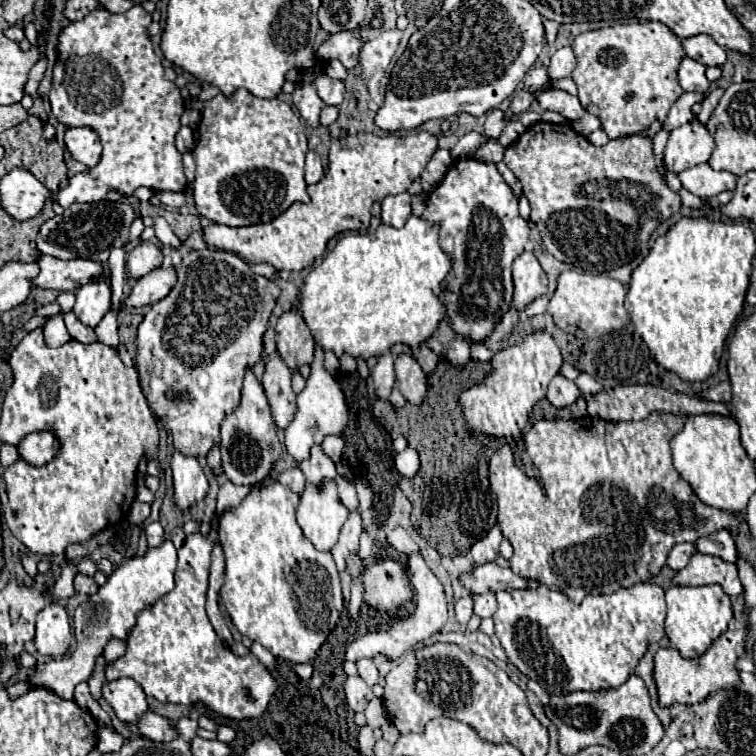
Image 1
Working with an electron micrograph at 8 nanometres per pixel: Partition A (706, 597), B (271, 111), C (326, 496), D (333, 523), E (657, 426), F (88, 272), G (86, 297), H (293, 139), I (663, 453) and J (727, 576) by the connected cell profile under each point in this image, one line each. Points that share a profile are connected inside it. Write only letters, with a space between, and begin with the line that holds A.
A
B H
C D
E I
F
G
J

